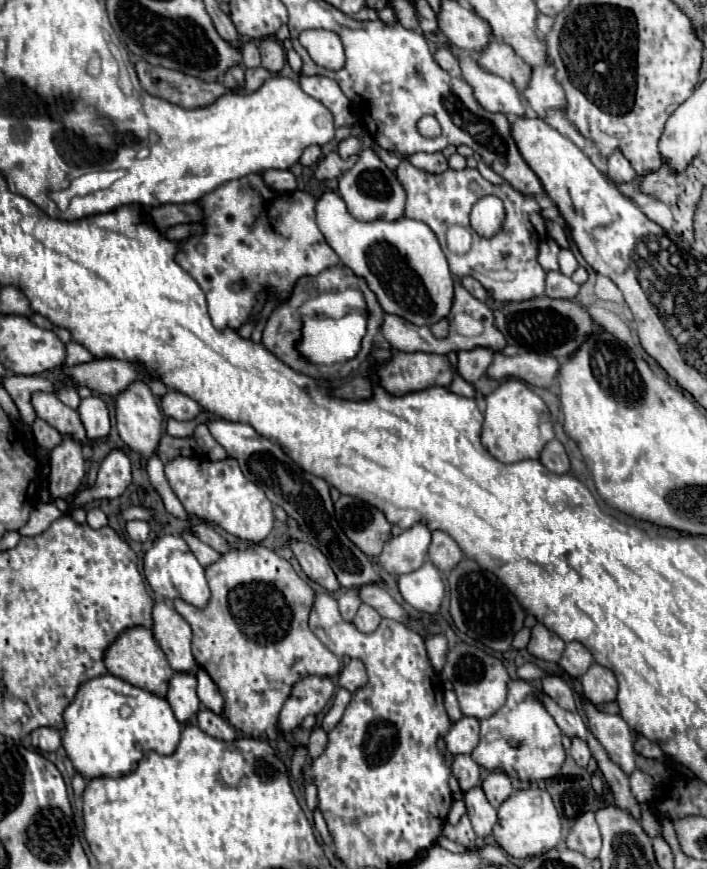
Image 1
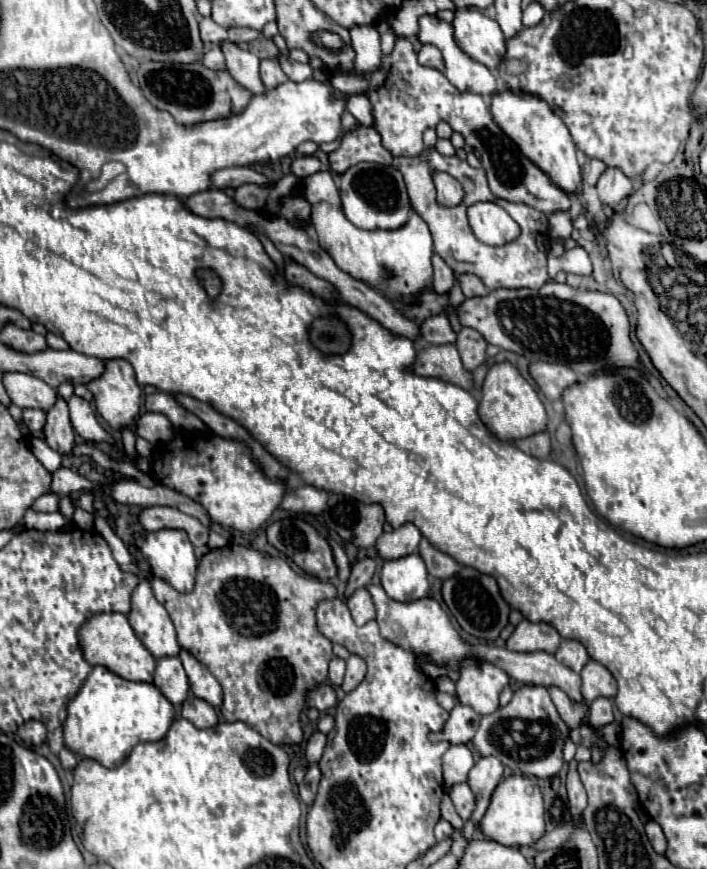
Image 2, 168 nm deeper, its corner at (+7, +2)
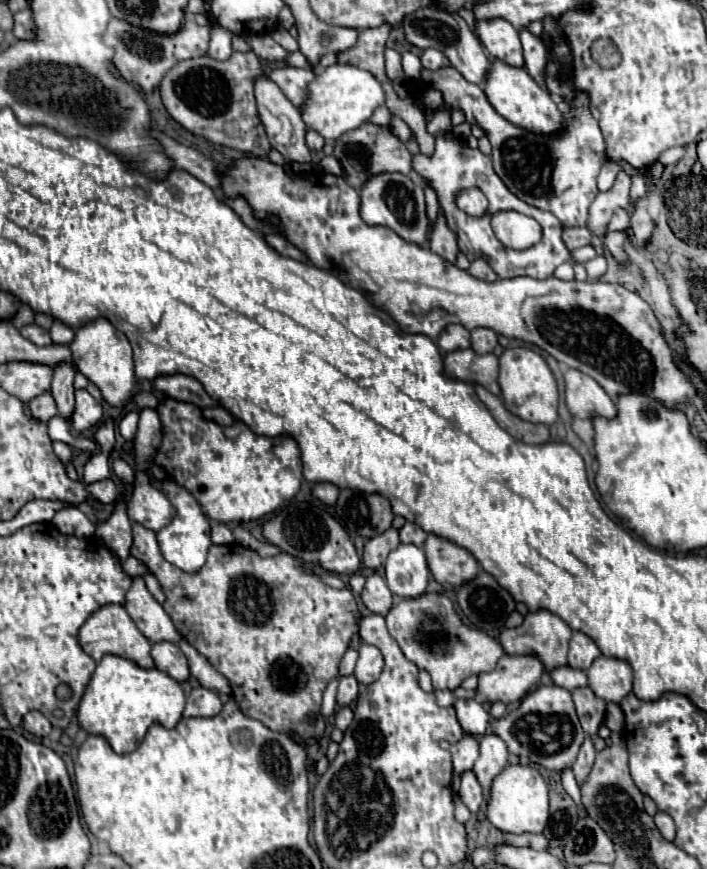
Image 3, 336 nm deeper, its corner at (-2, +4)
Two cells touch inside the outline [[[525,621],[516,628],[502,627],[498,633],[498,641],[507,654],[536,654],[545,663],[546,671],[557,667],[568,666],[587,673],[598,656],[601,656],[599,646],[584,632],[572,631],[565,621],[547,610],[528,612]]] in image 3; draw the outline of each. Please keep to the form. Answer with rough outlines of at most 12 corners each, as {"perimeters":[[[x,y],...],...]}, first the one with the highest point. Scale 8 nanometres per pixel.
{"perimeters":[[[547,610],[502,627],[507,654],[536,654],[546,671],[568,666],[572,630]],[[572,631],[568,665],[587,673],[599,646],[584,632]]]}

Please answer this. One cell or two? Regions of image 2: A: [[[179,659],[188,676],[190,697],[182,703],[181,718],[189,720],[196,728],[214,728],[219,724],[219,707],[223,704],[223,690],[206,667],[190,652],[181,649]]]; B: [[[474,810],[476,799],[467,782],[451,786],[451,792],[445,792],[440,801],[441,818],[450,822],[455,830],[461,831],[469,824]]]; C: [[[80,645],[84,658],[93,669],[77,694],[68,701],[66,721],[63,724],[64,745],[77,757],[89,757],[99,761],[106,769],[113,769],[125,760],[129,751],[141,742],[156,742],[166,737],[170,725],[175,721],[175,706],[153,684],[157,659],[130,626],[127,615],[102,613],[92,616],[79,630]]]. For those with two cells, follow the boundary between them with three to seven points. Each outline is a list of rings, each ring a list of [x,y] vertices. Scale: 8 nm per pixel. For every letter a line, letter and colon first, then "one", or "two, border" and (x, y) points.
A: two, border (190, 696), (200, 697), (217, 710)
B: two, border (449, 794), (456, 813), (466, 824)
C: two, border (93, 667), (95, 665), (103, 665), (125, 679), (152, 683)

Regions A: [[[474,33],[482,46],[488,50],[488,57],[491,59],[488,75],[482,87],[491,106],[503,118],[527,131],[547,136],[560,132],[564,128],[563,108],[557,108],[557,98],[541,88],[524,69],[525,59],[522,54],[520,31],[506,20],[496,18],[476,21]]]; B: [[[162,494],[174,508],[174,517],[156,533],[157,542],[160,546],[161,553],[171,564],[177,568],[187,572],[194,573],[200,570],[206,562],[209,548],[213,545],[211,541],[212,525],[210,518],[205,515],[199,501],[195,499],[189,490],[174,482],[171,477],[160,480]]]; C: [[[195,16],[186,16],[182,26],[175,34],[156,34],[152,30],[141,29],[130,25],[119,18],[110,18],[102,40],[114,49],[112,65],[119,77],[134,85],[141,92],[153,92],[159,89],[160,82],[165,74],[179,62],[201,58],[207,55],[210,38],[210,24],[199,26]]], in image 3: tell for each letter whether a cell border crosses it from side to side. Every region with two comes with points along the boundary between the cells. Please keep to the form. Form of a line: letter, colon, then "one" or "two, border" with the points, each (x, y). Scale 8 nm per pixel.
A: two, border (491, 60), (496, 58), (510, 65), (523, 67)
B: one
C: one

